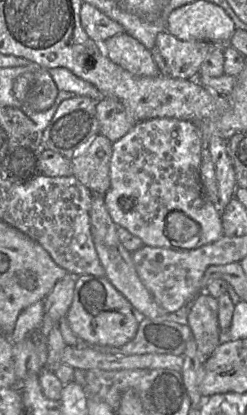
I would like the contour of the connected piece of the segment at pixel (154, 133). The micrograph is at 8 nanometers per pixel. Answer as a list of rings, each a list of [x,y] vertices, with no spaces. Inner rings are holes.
[[[153,118],[137,122],[130,131],[128,131],[124,136],[122,136],[117,141],[113,142],[112,145],[112,156],[110,160],[110,186],[107,192],[104,194],[105,204],[112,220],[118,226],[125,228],[133,235],[139,237],[146,246],[161,247],[171,250],[183,251],[197,249],[203,245],[207,245],[217,241],[223,235],[222,214],[219,206],[206,200],[203,195],[202,185],[200,181],[200,166],[202,163],[202,159],[203,159],[203,141],[196,123],[176,118]],[[126,198],[133,200],[134,204],[132,207],[127,206],[127,202],[125,201]],[[172,211],[181,211],[190,218],[192,218],[194,221],[196,221],[200,226],[199,233],[191,240],[186,242],[178,242],[171,240],[166,234],[166,223],[167,216]]]

